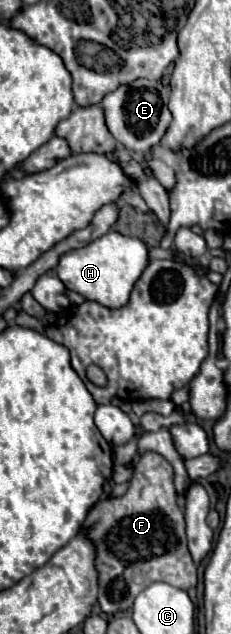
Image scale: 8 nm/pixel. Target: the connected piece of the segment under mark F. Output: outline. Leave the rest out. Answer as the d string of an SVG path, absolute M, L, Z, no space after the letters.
M146 451L136 465L128 491L122 497L110 497L100 501L82 523L82 531L92 541L96 551L94 565L98 571L98 605L106 615L128 611L134 603L134 597L154 581L164 581L184 591L196 587L196 563L188 551L184 515L176 503L176 489L172 477L172 465L162 455Z

